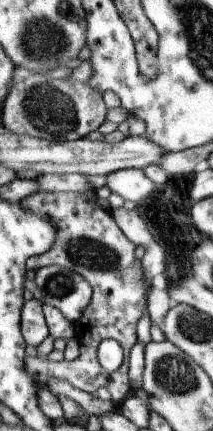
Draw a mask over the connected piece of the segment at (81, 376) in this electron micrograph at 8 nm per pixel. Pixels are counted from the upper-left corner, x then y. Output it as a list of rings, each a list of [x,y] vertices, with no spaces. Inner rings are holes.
[[[36,191],[28,195],[20,205],[26,211],[47,216],[58,230],[58,239],[50,252],[30,257],[28,268],[36,272],[46,266],[58,265],[68,271],[79,273],[92,285],[93,298],[77,323],[76,337],[81,354],[76,361],[61,362],[42,357],[27,357],[26,369],[40,387],[46,386],[50,378],[68,381],[74,387],[96,395],[99,387],[105,387],[111,394],[111,401],[121,404],[134,393],[130,383],[130,352],[137,344],[136,327],[148,305],[150,283],[144,277],[142,263],[136,257],[136,243],[120,229],[112,212],[88,201],[86,195],[74,192]],[[104,339],[117,339],[126,351],[126,362],[114,373],[108,373],[98,361],[98,345]]]

